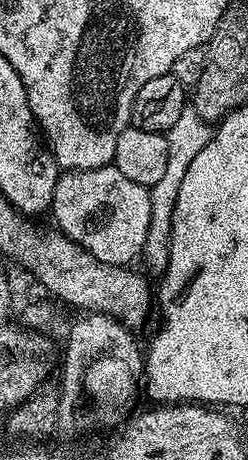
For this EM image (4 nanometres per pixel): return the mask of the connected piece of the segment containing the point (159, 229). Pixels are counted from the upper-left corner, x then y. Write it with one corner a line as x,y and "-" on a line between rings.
187,106
176,118
176,122
164,133
170,149
168,150
168,166
164,169
164,174
160,177
160,182
156,182
150,189
150,201
152,202
152,222
148,222
148,238
142,247
141,259
146,260
146,264
155,270
161,270
168,266
168,254
170,253
170,231
172,230
172,214
176,206
176,194
180,194
180,182
184,182
184,173
188,166
192,166
192,158
208,146
212,135
211,125
200,114
196,114
193,106

